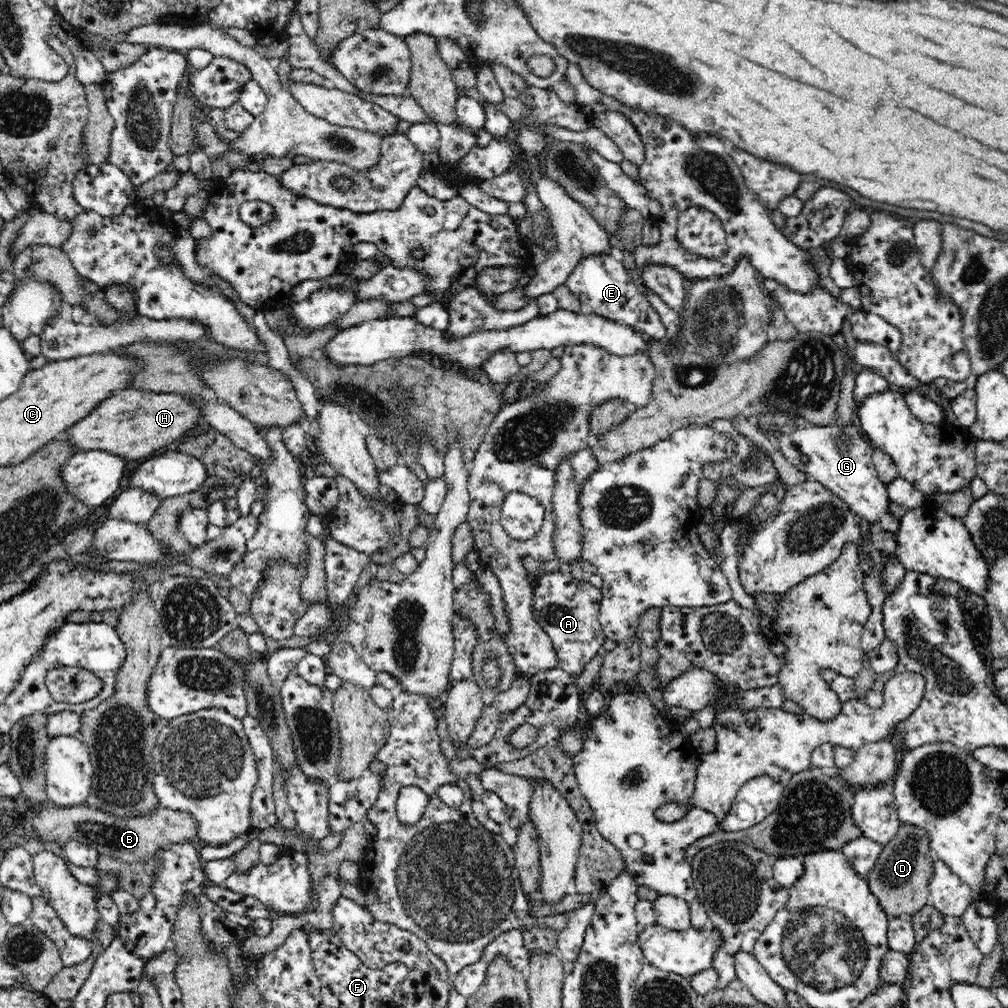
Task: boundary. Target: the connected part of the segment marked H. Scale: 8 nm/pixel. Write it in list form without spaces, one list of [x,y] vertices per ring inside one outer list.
[[[132,387],[114,392],[86,418],[70,427],[63,437],[73,442],[76,452],[105,449],[106,452],[120,453],[127,460],[139,459],[158,448],[176,445],[184,434],[200,424],[200,413],[202,410],[198,412],[198,408],[190,406],[178,393],[154,394]]]

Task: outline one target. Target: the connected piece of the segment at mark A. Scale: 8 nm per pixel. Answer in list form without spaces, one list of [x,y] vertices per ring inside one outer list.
[[[568,571],[543,574],[536,580],[531,610],[542,630],[553,642],[558,664],[572,676],[582,673],[588,662],[604,644],[605,632],[599,621],[599,608],[603,592],[587,580],[576,580]]]

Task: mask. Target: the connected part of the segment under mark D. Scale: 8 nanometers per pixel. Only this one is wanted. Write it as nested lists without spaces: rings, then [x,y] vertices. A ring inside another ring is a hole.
[[[901,824],[897,834],[883,846],[883,852],[877,858],[874,868],[864,878],[880,900],[887,917],[900,917],[919,912],[930,903],[929,880],[933,876],[933,864],[936,860],[931,848],[930,832],[918,825]]]

